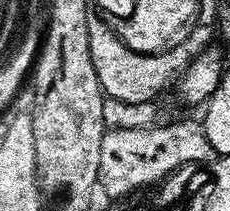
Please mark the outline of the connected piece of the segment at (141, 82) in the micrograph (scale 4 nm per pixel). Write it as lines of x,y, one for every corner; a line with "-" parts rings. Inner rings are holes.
98,19
91,20
88,27
90,50
92,51
92,67
96,67
96,75
102,84
103,94
112,99
120,99
124,103
144,103
154,101
161,89
175,84
182,70
192,62
195,50
170,47
160,53
137,53
130,50
114,29
106,29
106,25

